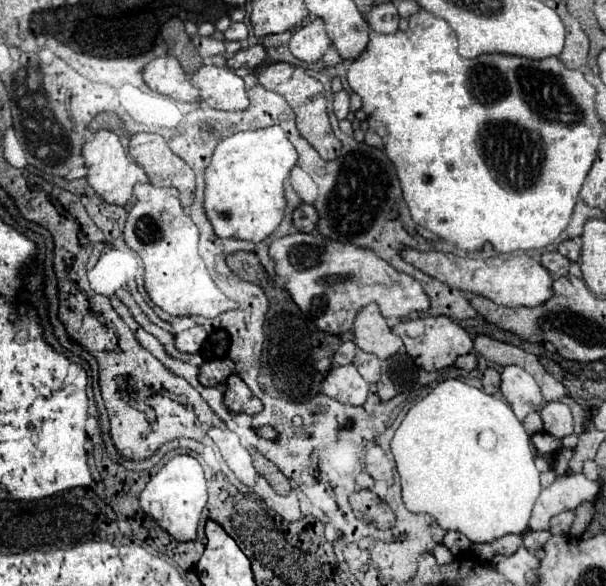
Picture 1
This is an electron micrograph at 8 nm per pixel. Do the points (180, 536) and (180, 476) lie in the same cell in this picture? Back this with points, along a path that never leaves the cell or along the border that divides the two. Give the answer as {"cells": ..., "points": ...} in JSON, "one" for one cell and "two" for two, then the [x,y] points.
{"cells":"one","points":[[178,506]]}

